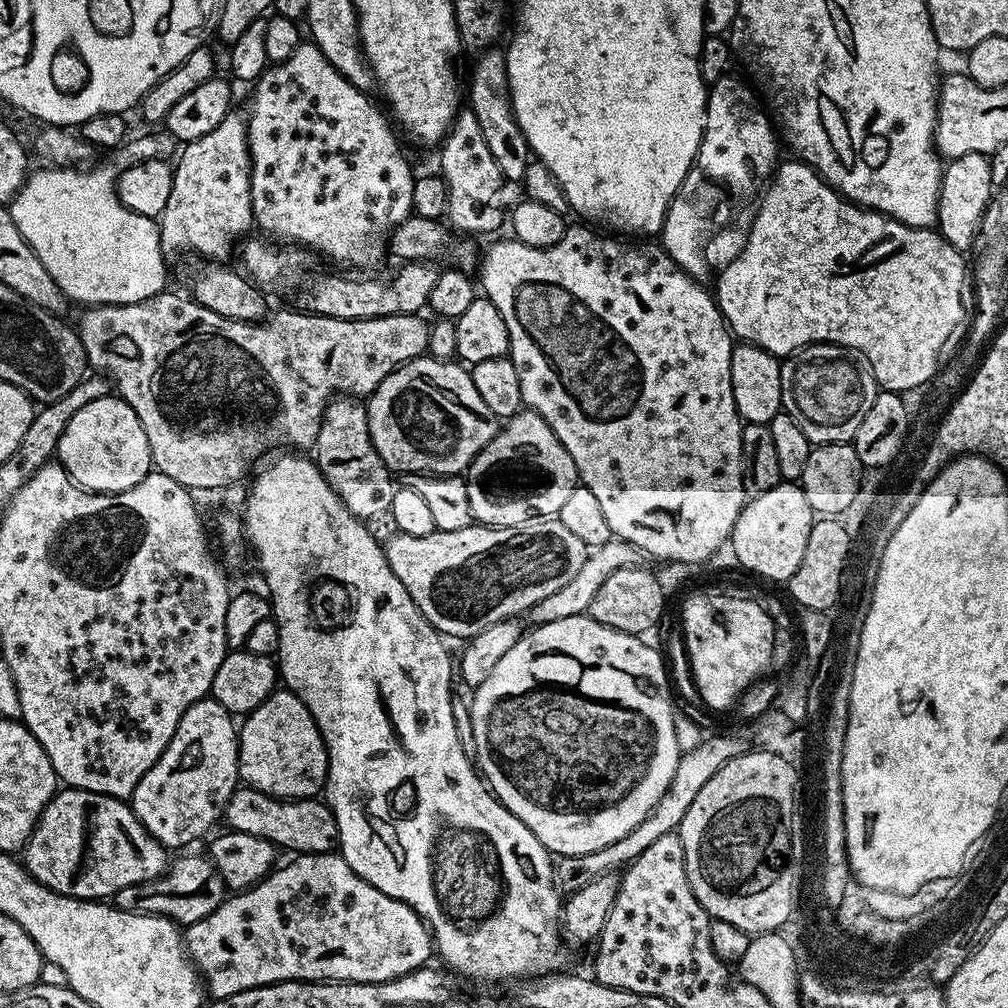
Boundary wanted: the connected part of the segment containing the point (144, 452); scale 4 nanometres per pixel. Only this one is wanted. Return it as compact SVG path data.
M109 394L87 403L78 410L78 414L74 414L74 418L70 418L56 447L56 456L58 463L72 475L72 479L90 492L125 492L138 486L138 482L142 482L142 478L146 478L154 468L146 430L142 430L138 414L134 414L132 407L116 394Z

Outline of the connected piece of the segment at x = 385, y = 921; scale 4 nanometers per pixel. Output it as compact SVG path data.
M335 851L306 852L292 859L296 860L290 861L285 868L277 867L275 870L269 872L260 883L229 895L213 912L206 914L206 918L187 925L186 931L183 933L184 947L189 960L196 965L196 970L200 973L207 991L213 997L219 998L229 996L230 994L238 994L242 990L250 990L263 984L281 984L283 980L315 980L317 982L349 980L350 982L378 982L381 984L387 980L402 978L414 970L425 967L431 961L428 959L433 959L434 941L432 939L432 933L428 931L428 926L422 917L408 904L403 904L400 900L390 898L386 894L382 894L382 890L370 886L370 882L362 879L344 861L343 856L337 854Z

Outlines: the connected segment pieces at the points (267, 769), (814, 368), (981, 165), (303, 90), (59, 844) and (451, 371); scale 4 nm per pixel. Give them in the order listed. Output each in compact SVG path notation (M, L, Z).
M277 690L271 696L266 697L255 710L247 713L243 717L238 728L238 739L240 742L240 774L239 779L247 787L257 788L259 792L265 792L267 796L279 796L281 798L312 798L317 795L316 791L325 787L328 778L328 751L324 749L324 740L320 736L320 731L316 725L316 719L310 714L310 710L291 690Z
M808 344L799 348L791 356L783 357L780 377L780 407L802 426L802 434L806 434L813 446L855 441L858 426L862 426L866 410L874 406L878 391L871 368L861 357L839 344Z
M971 152L962 154L962 158L954 158L943 165L940 177L939 196L936 199L936 224L940 235L950 242L961 254L967 253L976 243L976 234L980 231L980 220L992 201L994 185L990 178L990 159L985 153Z
M301 42L290 58L273 63L264 69L260 79L255 81L252 101L246 111L248 125L248 158L251 165L250 172L250 202L252 203L252 223L265 232L263 235L277 236L280 240L293 240L296 244L305 244L316 252L321 252L328 260L336 264L350 264L353 269L372 270L372 267L386 256L386 241L392 229L397 228L402 221L413 215L412 199L414 198L414 171L408 165L400 150L387 120L385 113L375 108L368 101L369 93L358 89L340 73L322 54L317 44Z
M64 786L57 791L56 795L53 796L52 801L46 805L44 812L40 816L39 822L36 823L34 830L28 836L28 842L22 849L22 863L24 869L27 870L38 883L42 886L46 886L50 890L54 890L58 894L73 896L79 900L103 901L105 898L115 897L118 890L126 890L126 886L134 886L135 884L141 884L147 880L158 878L167 869L170 863L170 852L169 849L156 841L156 839L144 829L142 822L134 813L132 813L131 803L125 802L123 799L115 796L107 796L106 794L98 794L97 792L91 792L90 790Z
M431 354L395 368L367 397L366 407L370 438L384 465L396 474L423 472L433 476L461 475L502 427L501 417L496 416L494 410L489 410L484 399L478 395L478 390L474 390L471 371L463 363L438 360Z

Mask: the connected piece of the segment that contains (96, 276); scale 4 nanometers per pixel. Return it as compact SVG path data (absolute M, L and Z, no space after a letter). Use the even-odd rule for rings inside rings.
M44 166L41 169L41 172L33 171L25 179L23 186L17 190L16 195L10 201L10 211L14 218L14 226L18 226L18 234L22 234L22 238L26 238L30 250L34 250L34 254L38 254L38 262L42 262L42 266L46 266L47 272L50 273L50 278L54 278L54 282L58 282L58 286L64 291L64 295L68 297L69 301L76 303L77 300L80 306L133 304L134 302L142 302L151 296L157 296L159 292L165 291L164 279L167 278L168 272L164 269L166 253L160 248L160 225L153 217L143 216L137 212L127 210L104 212L104 208L117 203L116 194L108 194L108 172L95 172L91 166L77 166L74 168Z

